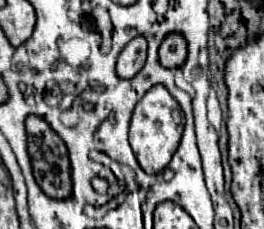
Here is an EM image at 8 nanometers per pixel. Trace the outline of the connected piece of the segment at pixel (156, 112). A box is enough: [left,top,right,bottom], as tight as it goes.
[129,85,183,175]

